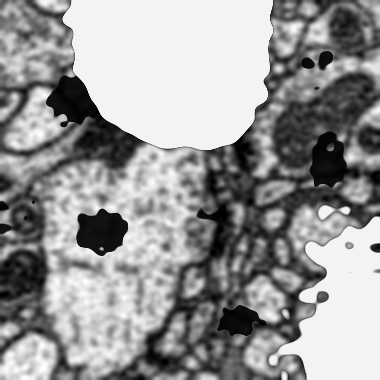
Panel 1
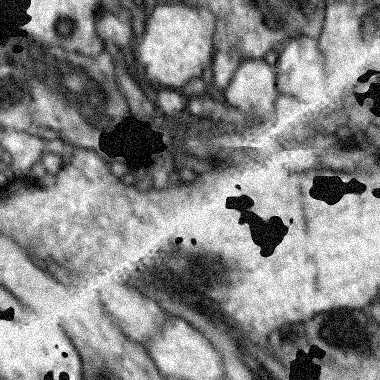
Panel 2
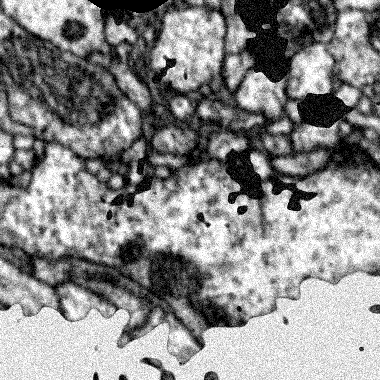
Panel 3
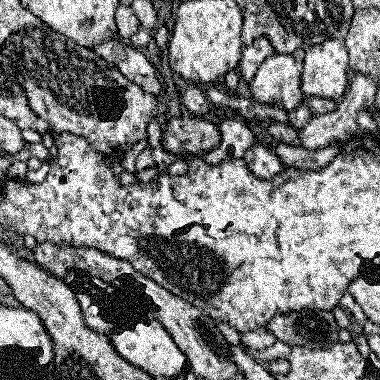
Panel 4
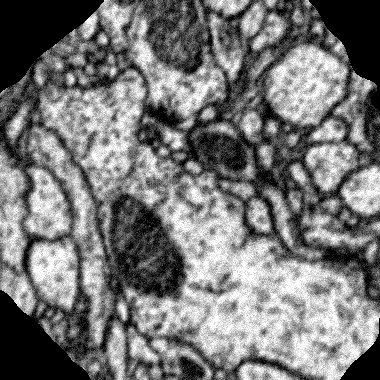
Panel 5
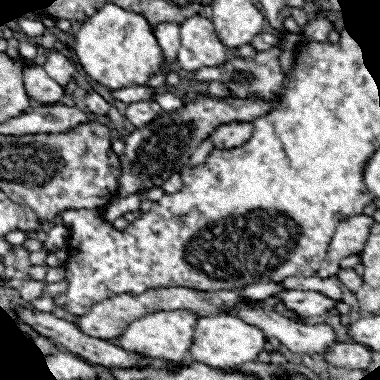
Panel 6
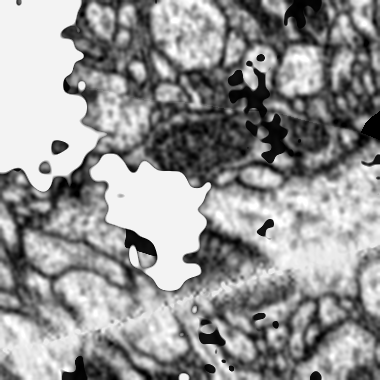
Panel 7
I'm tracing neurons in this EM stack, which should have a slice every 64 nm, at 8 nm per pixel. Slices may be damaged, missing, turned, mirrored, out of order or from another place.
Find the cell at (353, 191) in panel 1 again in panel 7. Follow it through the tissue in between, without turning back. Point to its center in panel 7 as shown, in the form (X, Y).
(102, 19)

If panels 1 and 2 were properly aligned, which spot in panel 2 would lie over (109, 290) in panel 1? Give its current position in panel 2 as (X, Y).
(333, 240)

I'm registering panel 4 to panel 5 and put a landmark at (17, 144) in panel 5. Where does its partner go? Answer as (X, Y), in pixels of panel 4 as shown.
(29, 269)

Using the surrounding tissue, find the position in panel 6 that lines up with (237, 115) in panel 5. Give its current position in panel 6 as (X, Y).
(130, 126)

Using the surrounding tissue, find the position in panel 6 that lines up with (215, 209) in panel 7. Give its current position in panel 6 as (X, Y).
(212, 192)

